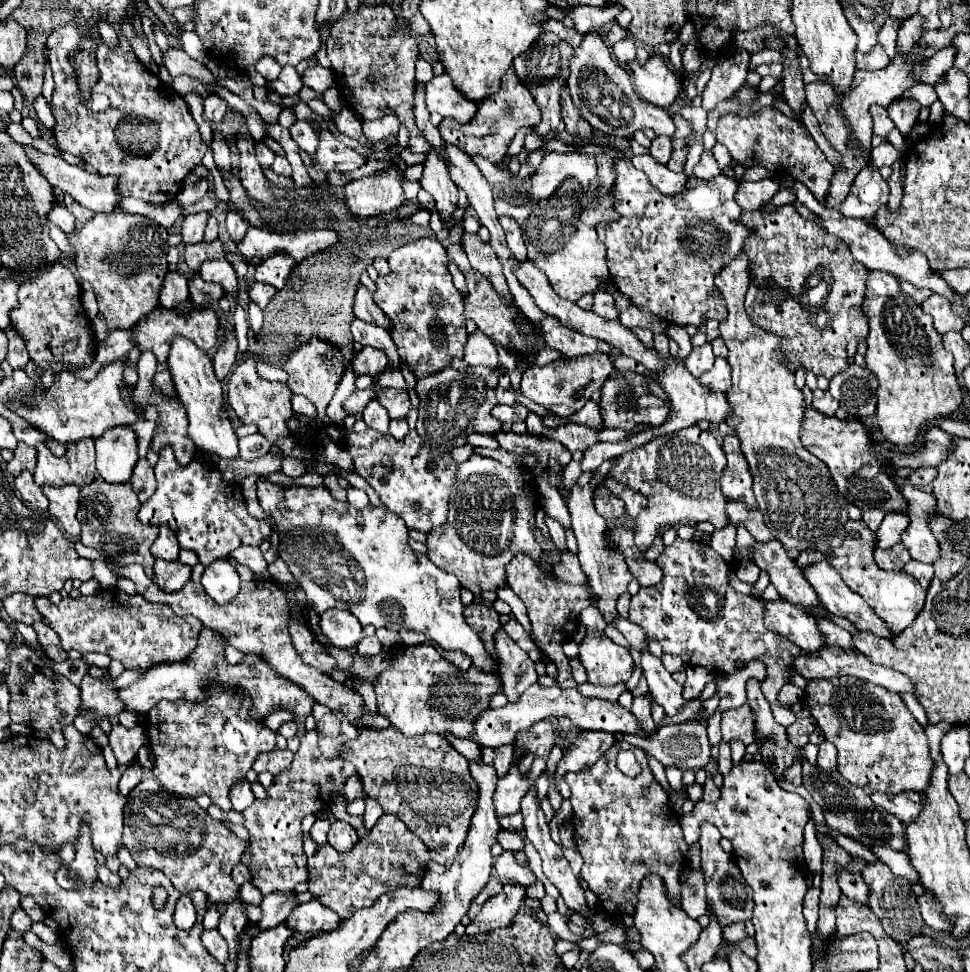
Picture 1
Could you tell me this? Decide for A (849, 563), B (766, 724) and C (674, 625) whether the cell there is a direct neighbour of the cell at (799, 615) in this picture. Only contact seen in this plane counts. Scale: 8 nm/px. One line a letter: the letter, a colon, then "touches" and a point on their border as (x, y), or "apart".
A: apart
B: apart
C: touches (768, 628)

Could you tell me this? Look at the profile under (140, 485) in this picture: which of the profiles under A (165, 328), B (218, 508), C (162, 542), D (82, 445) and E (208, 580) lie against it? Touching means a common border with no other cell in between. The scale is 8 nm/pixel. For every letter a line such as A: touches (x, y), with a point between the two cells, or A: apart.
A: apart
B: touches (156, 486)
C: apart
D: apart
E: apart

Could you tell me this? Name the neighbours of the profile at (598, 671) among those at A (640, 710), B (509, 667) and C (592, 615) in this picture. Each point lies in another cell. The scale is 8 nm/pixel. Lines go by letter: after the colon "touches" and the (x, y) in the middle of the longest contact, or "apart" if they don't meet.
A: apart
B: apart
C: touches (595, 630)

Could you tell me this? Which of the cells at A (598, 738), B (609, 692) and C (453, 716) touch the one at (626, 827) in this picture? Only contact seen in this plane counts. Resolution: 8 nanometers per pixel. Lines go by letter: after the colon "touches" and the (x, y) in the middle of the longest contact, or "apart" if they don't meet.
A: touches (593, 763)
B: apart
C: apart

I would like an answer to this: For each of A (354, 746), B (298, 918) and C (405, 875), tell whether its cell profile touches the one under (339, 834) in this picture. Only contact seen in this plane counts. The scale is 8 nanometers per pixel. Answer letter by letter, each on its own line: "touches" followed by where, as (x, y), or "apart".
A: apart
B: apart
C: touches (342, 851)

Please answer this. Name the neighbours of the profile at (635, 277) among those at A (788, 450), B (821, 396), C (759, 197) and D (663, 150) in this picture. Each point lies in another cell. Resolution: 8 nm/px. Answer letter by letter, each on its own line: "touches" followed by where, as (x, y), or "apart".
A: touches (720, 290)
B: apart
C: touches (735, 198)
D: apart

